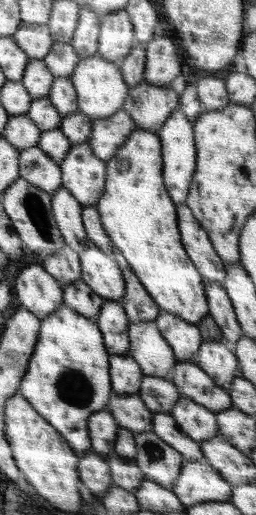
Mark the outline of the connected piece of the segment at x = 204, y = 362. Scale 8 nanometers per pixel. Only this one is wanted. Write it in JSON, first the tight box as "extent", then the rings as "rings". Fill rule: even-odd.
{"extent":[195,339,239,390],"rings":[[[222,339],[203,341],[195,359],[197,365],[224,390],[232,388],[239,366],[232,346]]]}

